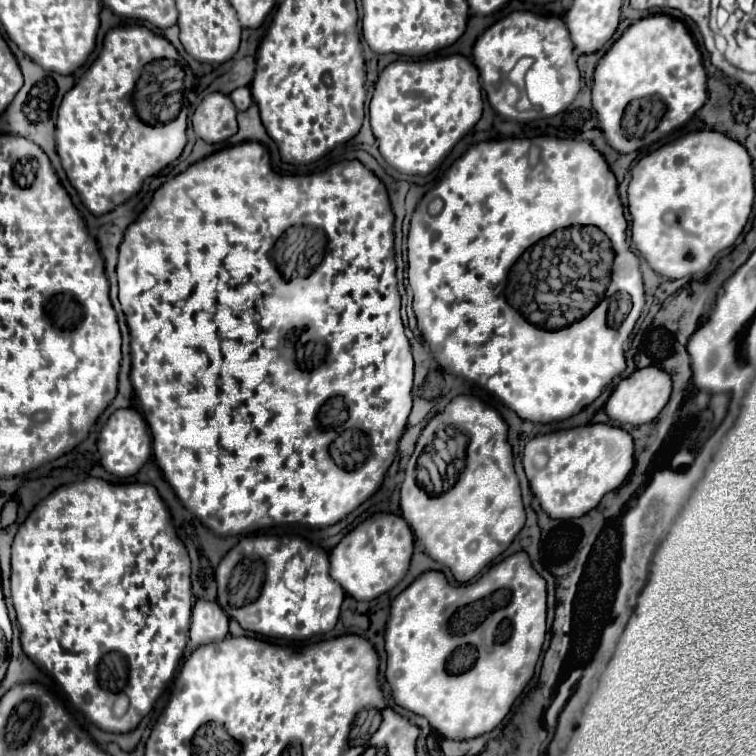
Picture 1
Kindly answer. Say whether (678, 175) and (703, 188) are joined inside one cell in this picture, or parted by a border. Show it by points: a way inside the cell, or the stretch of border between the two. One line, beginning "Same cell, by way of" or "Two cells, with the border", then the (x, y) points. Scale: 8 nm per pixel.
Same cell, by way of (690, 181)

